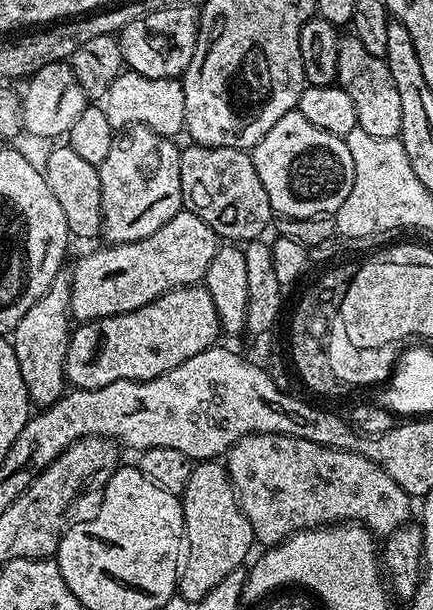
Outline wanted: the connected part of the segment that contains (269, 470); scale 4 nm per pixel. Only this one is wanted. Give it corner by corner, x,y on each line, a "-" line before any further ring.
246,435
229,448
225,456
225,466
231,478
231,484
235,487
235,495
239,499
241,509
245,513
245,517
255,534
255,542
264,548
274,547
275,544
283,542
283,540
294,535
295,532
305,531
309,527
325,527
348,521
366,527
376,537
386,537
398,531
399,528
406,525
412,518
412,496
407,495
405,489
401,489
401,485
397,485
397,481
393,481
393,477
389,477
389,473
385,473
385,469
381,469
381,465
369,461
369,457
365,457
361,453
342,451
341,449
333,449
332,447
322,447
313,441
305,441
301,437
293,437
292,435

